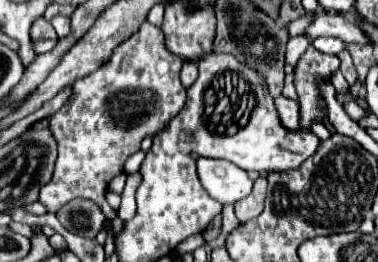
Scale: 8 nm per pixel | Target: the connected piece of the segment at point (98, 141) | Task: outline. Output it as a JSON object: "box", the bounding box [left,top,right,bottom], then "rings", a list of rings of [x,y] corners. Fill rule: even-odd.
{"box":[38,22,186,218],"rings":[[[144,22],[136,34],[132,34],[114,50],[112,58],[100,70],[72,82],[70,100],[64,104],[62,110],[48,116],[48,128],[58,146],[58,160],[52,180],[44,184],[44,188],[40,188],[38,196],[38,202],[42,202],[48,212],[58,212],[74,198],[90,198],[102,208],[106,218],[116,218],[116,210],[112,210],[104,200],[104,190],[108,182],[124,170],[128,156],[140,150],[142,138],[154,136],[170,118],[174,118],[182,110],[186,102],[186,88],[180,82],[180,68],[182,60],[176,54],[168,52],[162,30],[158,26],[152,26],[150,22]]]}

